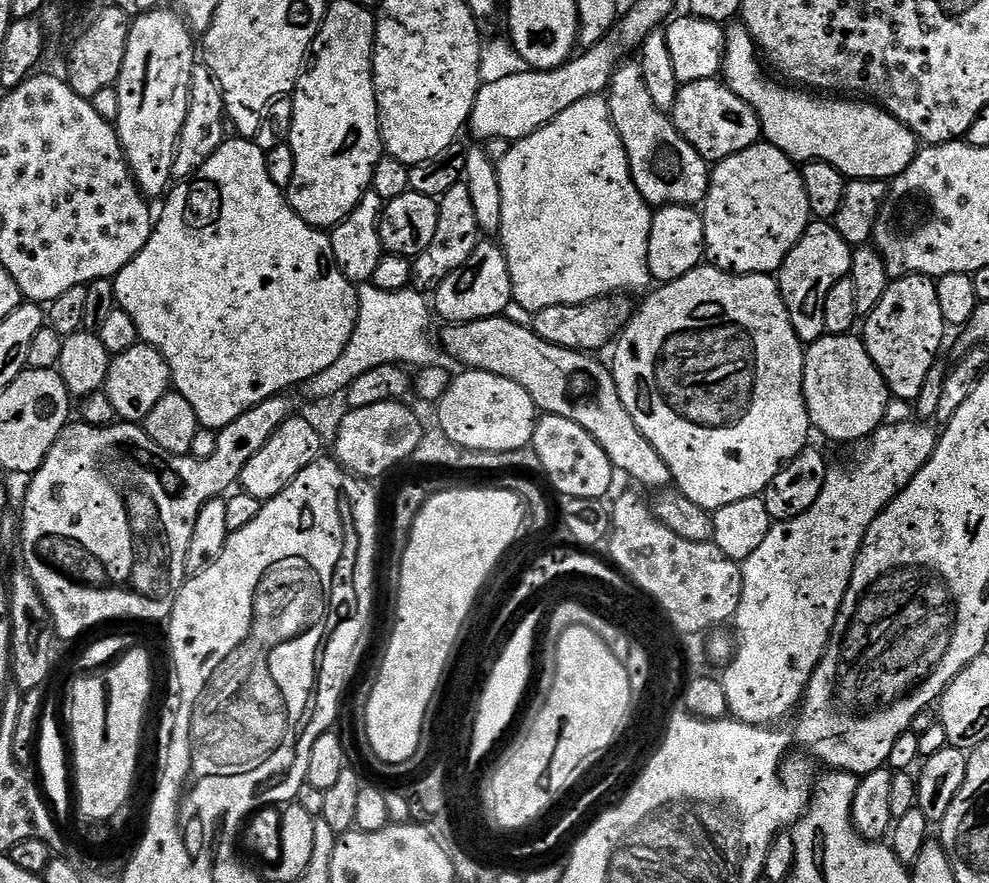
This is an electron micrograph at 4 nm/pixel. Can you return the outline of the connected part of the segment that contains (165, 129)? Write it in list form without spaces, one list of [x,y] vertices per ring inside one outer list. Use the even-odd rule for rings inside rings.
[[[167,6],[154,8],[151,12],[144,12],[132,20],[122,70],[114,85],[118,94],[118,118],[114,122],[114,127],[124,157],[128,159],[128,169],[132,171],[136,185],[148,198],[160,195],[163,197],[174,180],[172,171],[176,148],[180,144],[182,126],[188,117],[188,101],[192,98],[192,71],[198,63],[198,44],[192,39],[194,33],[189,28],[188,21],[179,11],[172,9],[171,12]]]

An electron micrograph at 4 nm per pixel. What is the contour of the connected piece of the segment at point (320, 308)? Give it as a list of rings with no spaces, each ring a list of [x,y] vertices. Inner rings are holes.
[[[225,139],[224,145],[196,171],[191,180],[177,183],[167,193],[163,201],[164,209],[158,212],[152,237],[148,239],[146,246],[142,246],[137,256],[114,277],[115,303],[122,310],[126,310],[130,318],[134,318],[134,326],[138,326],[140,340],[162,354],[162,358],[168,364],[171,387],[190,402],[199,427],[204,430],[227,429],[228,424],[234,422],[234,418],[246,414],[246,410],[258,406],[258,402],[266,402],[271,396],[287,393],[287,388],[292,388],[295,384],[296,387],[302,386],[310,378],[314,378],[314,374],[322,374],[326,366],[334,366],[334,362],[338,362],[338,354],[346,350],[346,342],[350,342],[350,334],[354,334],[358,318],[358,288],[342,274],[334,258],[331,235],[319,228],[312,228],[293,210],[287,195],[276,185],[276,180],[268,169],[268,160],[265,152],[251,139]]]

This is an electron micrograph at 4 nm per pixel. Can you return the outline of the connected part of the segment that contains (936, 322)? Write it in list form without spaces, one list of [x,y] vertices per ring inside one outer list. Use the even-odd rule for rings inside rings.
[[[901,276],[893,279],[881,300],[866,316],[863,324],[862,339],[864,345],[874,362],[874,366],[878,366],[882,378],[888,383],[889,393],[895,399],[897,396],[900,400],[915,402],[918,394],[922,394],[922,386],[926,382],[926,374],[930,374],[930,366],[934,366],[936,355],[945,347],[944,331],[946,331],[946,325],[942,318],[942,309],[938,307],[935,283],[926,276]]]

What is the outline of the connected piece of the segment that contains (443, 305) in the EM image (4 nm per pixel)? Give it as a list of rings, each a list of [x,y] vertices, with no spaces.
[[[481,239],[476,245],[474,254],[470,254],[470,258],[466,258],[466,262],[458,270],[454,270],[454,274],[450,274],[450,278],[446,278],[446,282],[442,282],[440,287],[434,293],[434,312],[437,317],[441,316],[441,321],[449,324],[465,324],[471,320],[481,320],[482,318],[490,318],[491,316],[503,316],[509,310],[513,303],[512,299],[512,283],[510,282],[510,270],[508,263],[504,257],[503,247],[499,243],[493,242],[491,239]]]

